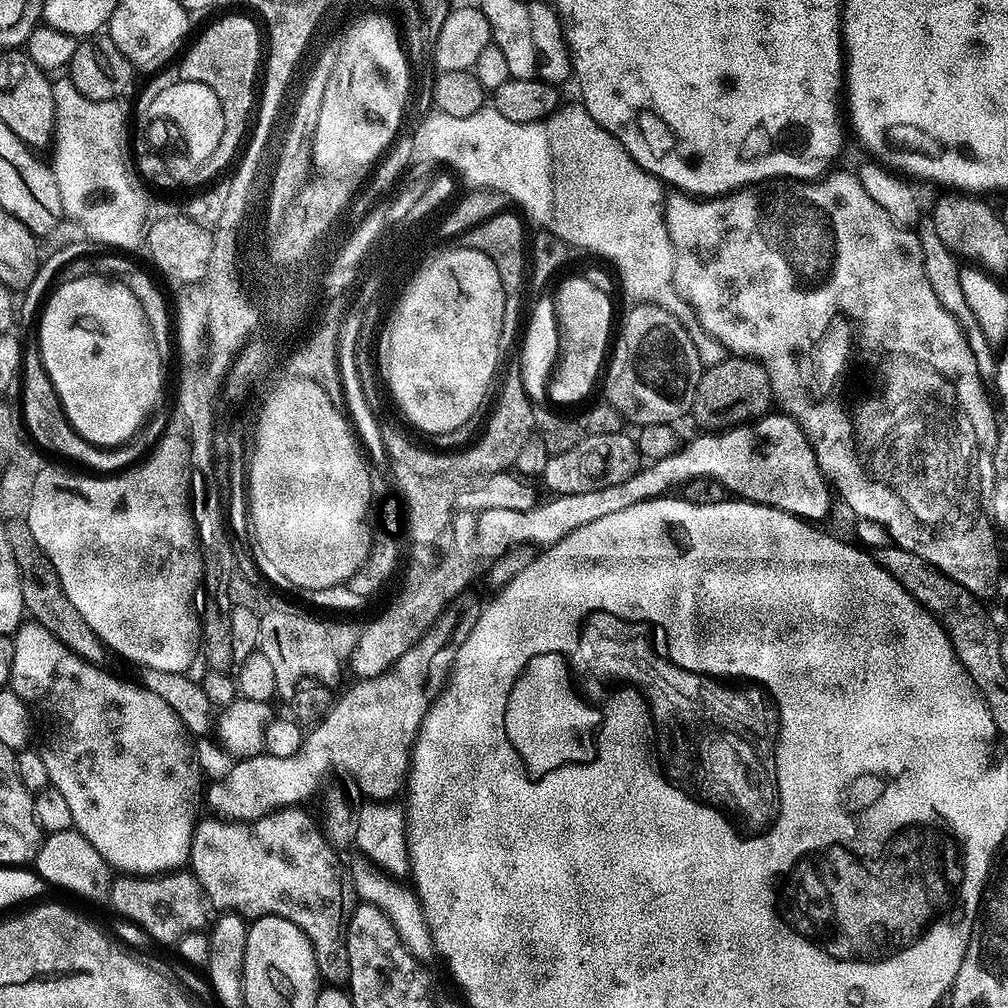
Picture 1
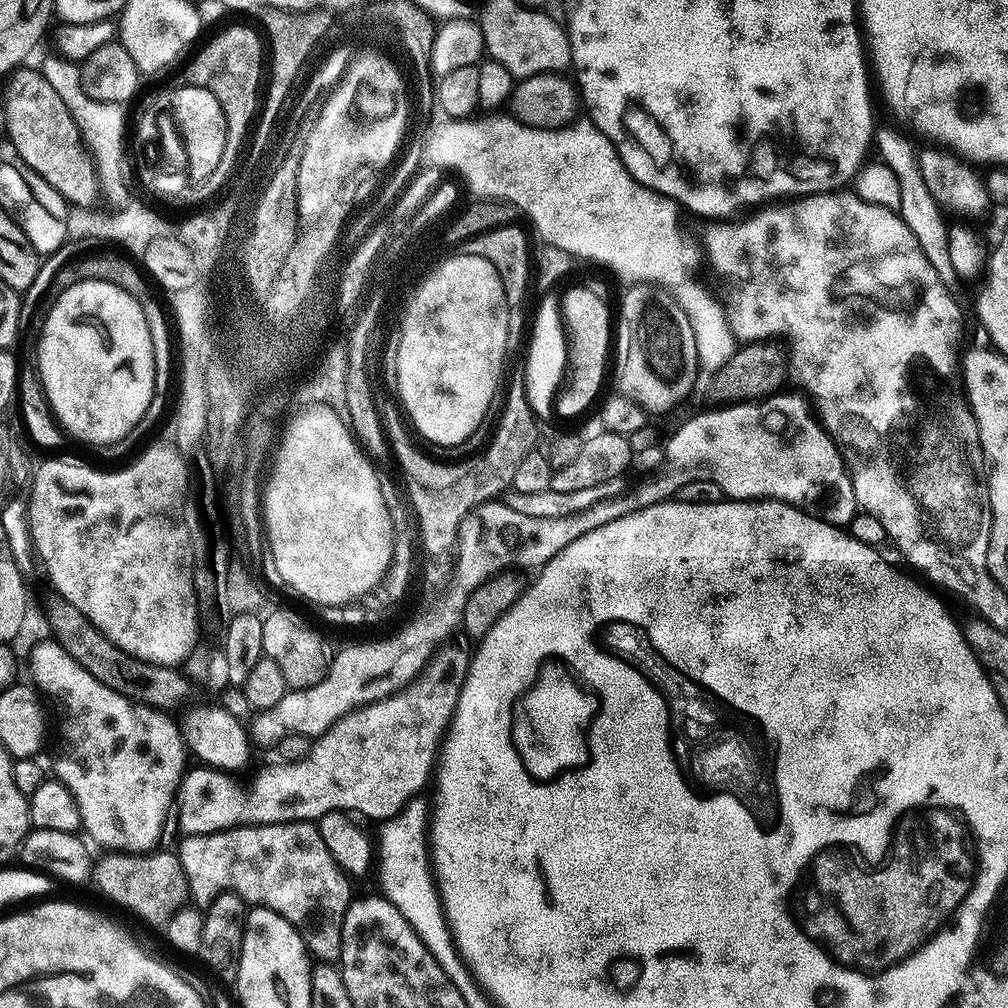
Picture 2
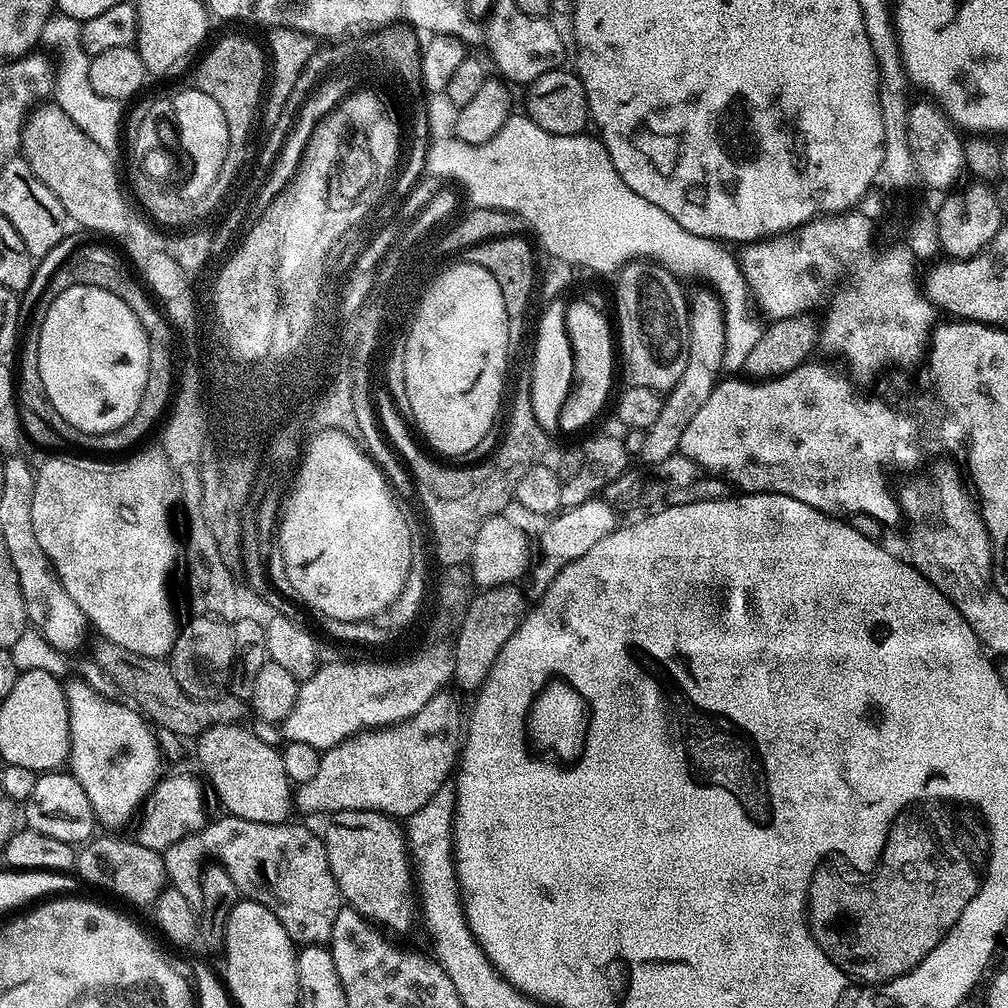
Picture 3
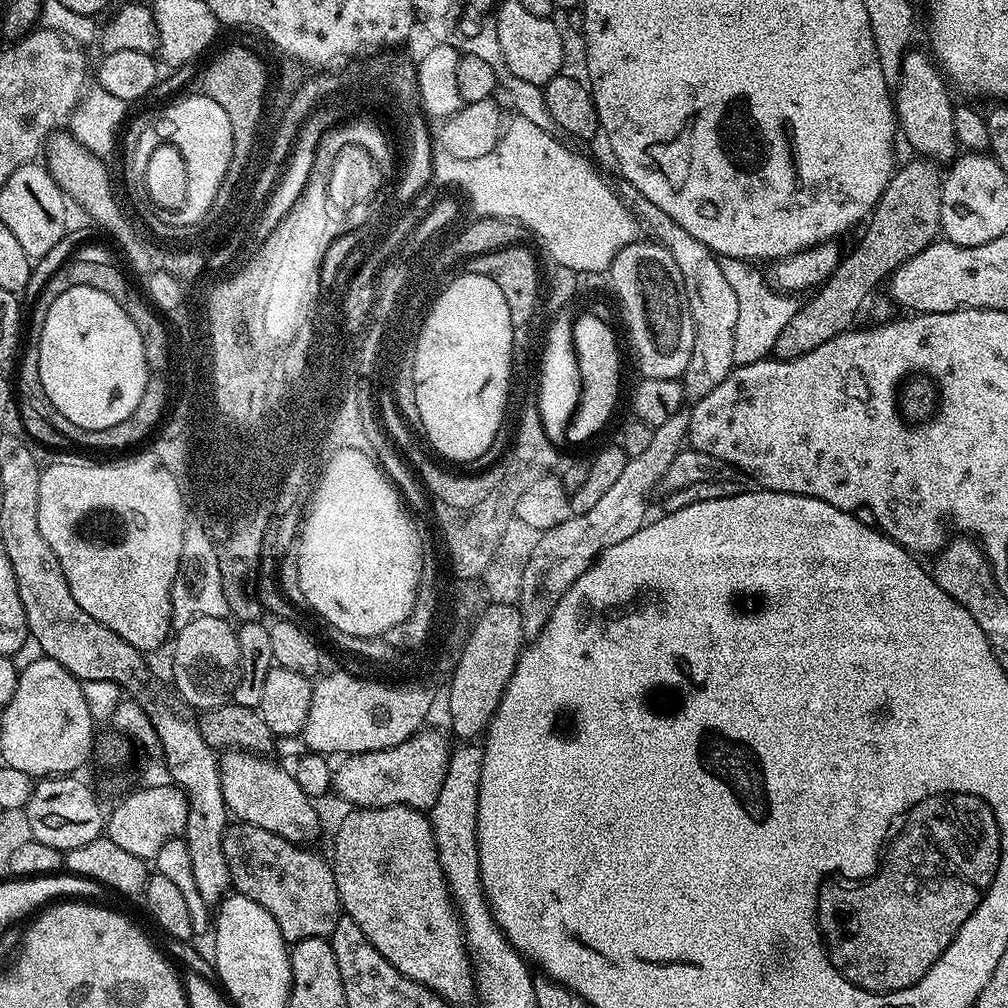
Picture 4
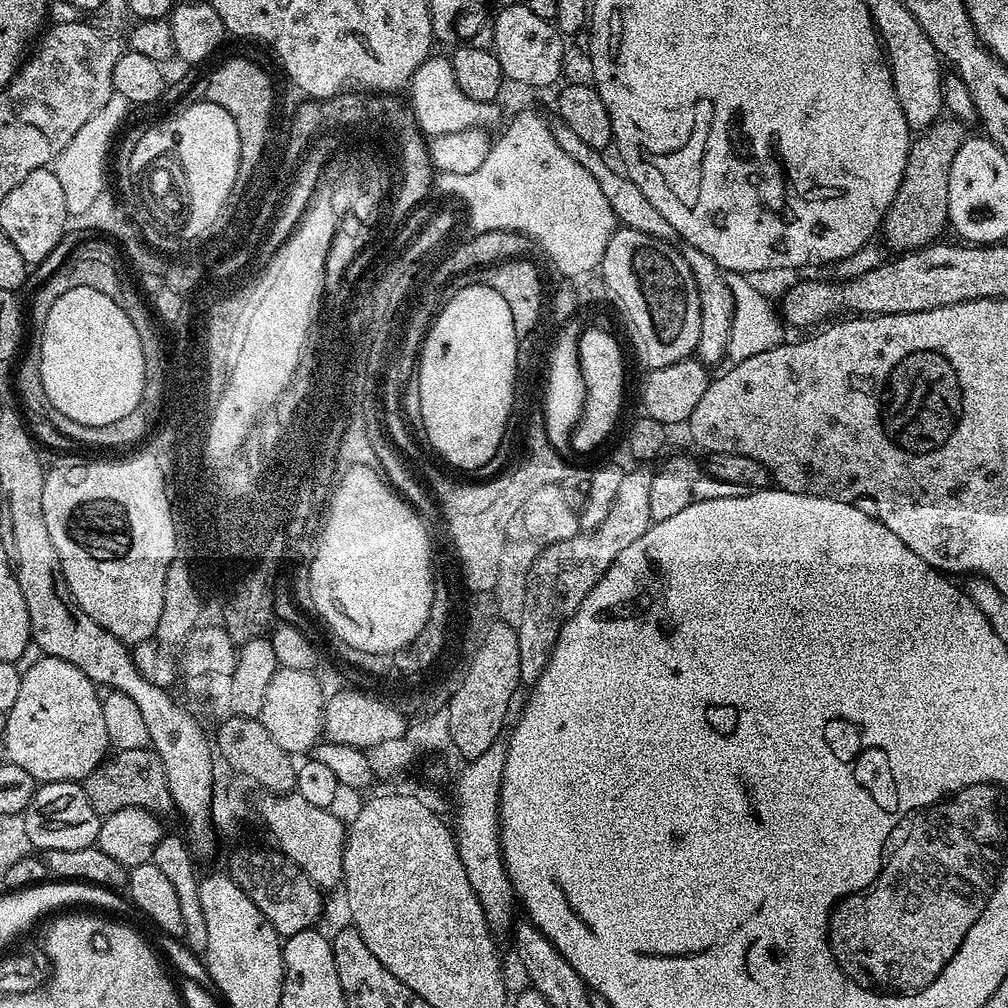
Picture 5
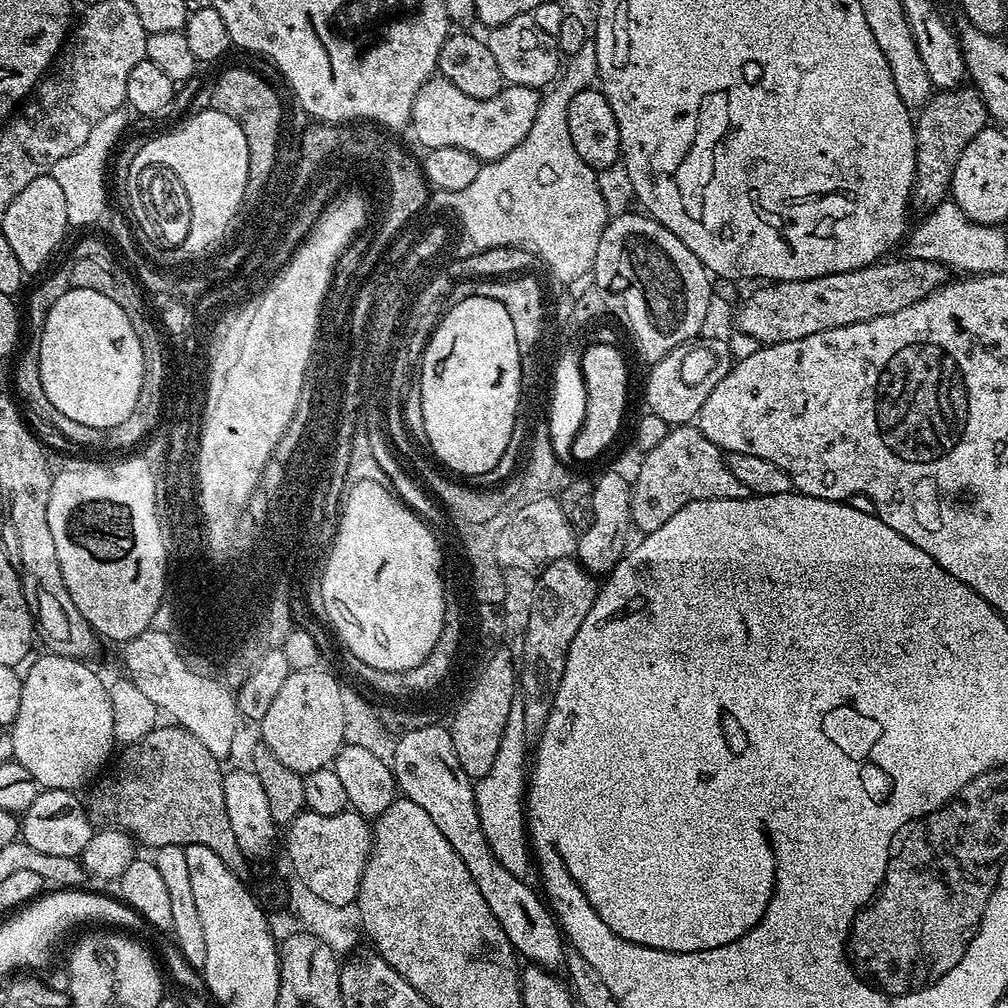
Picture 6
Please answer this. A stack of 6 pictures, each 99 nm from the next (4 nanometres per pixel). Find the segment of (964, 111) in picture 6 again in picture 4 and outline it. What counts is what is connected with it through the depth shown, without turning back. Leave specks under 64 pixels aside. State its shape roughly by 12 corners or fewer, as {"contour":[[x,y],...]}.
{"contour":[[939,163],[895,169],[856,252],[778,334],[801,356],[937,243]]}

